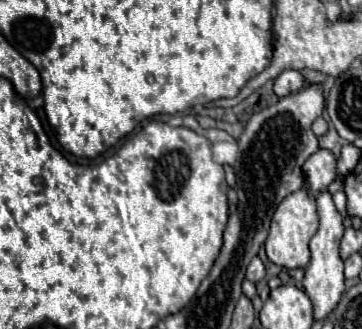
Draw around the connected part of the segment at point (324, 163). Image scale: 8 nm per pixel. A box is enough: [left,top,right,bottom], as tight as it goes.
[304,149,336,191]

